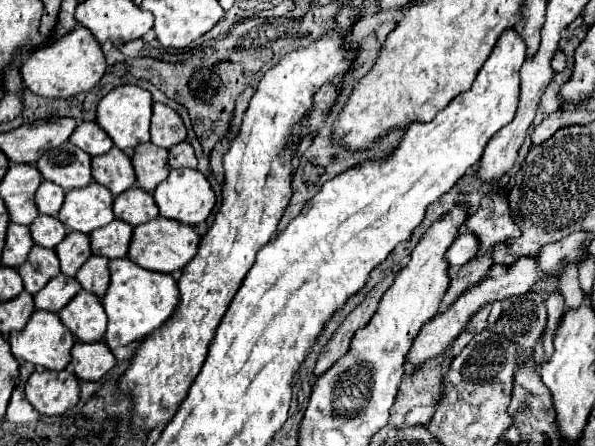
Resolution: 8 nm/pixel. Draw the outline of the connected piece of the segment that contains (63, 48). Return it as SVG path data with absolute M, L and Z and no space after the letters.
M77 24L75 30L71 30L69 34L61 36L49 46L31 52L23 60L21 76L25 86L35 94L41 94L45 98L69 98L79 92L91 90L105 74L105 68L107 64L101 52L101 44L93 38L93 34L87 28Z

